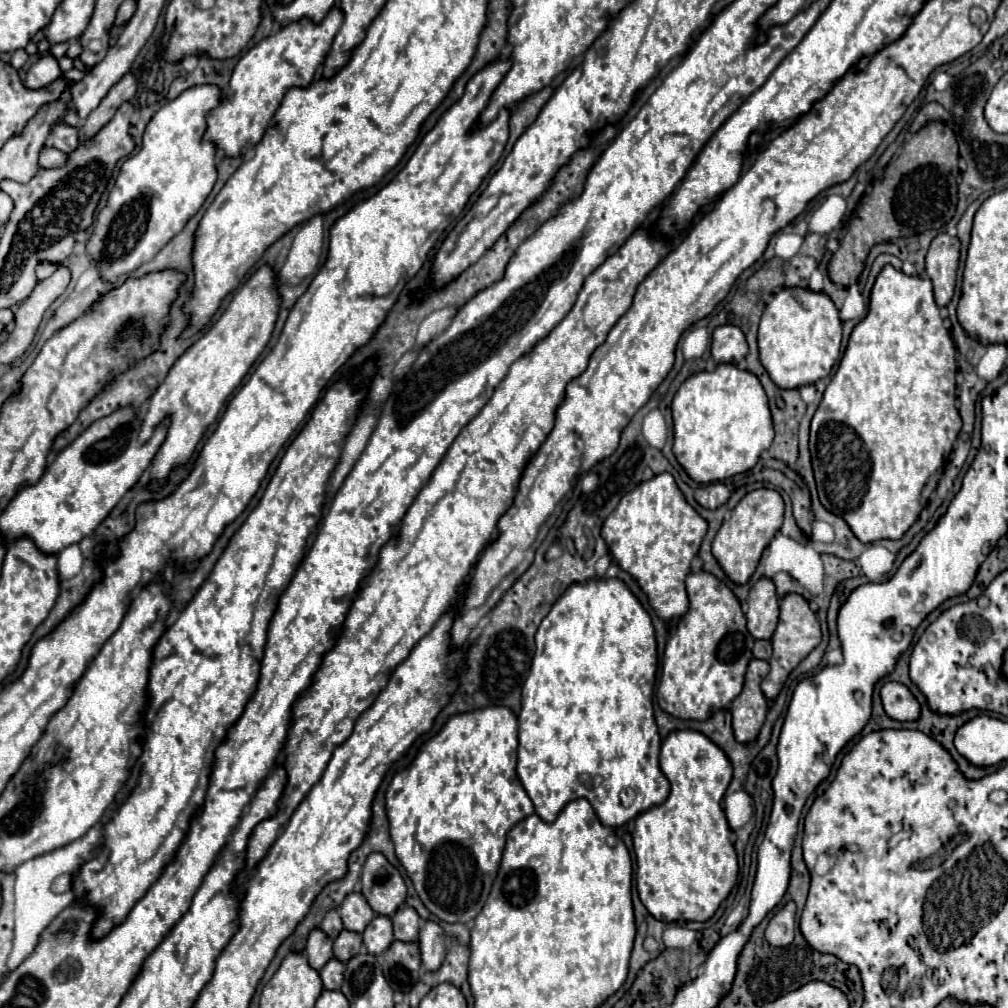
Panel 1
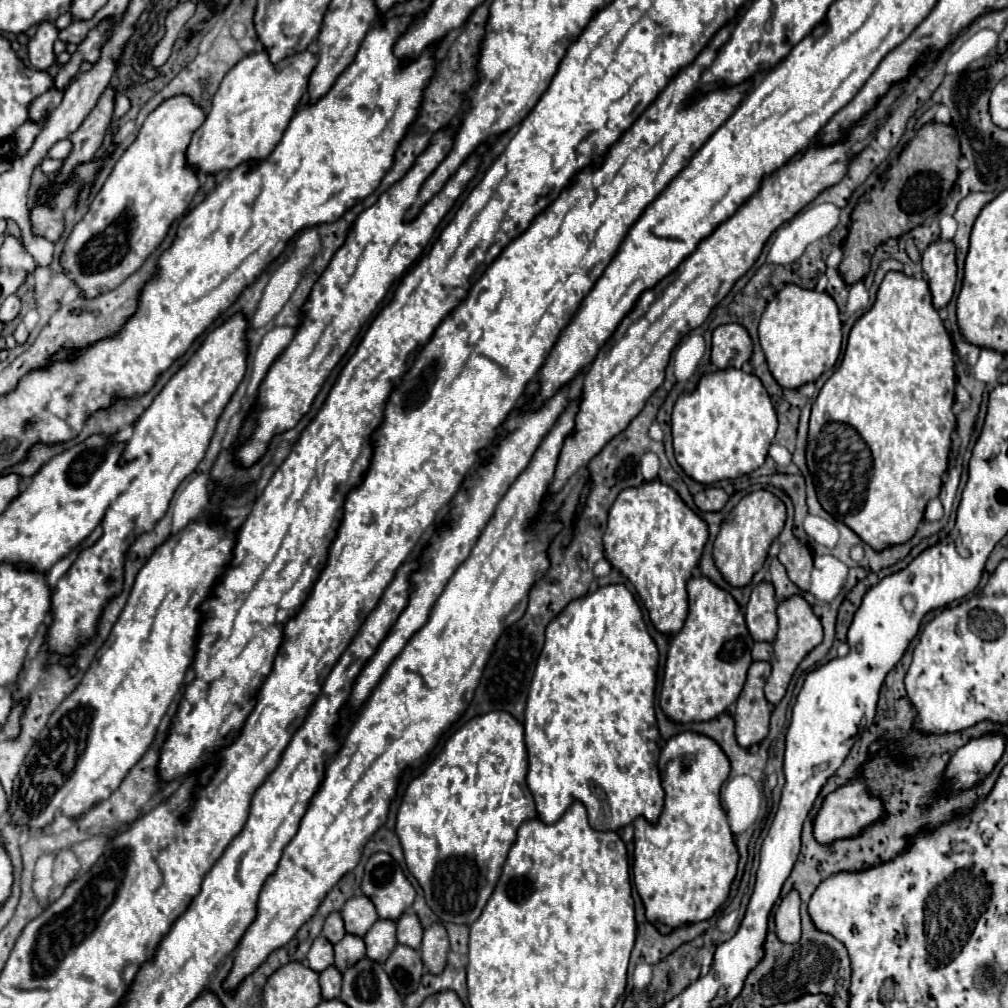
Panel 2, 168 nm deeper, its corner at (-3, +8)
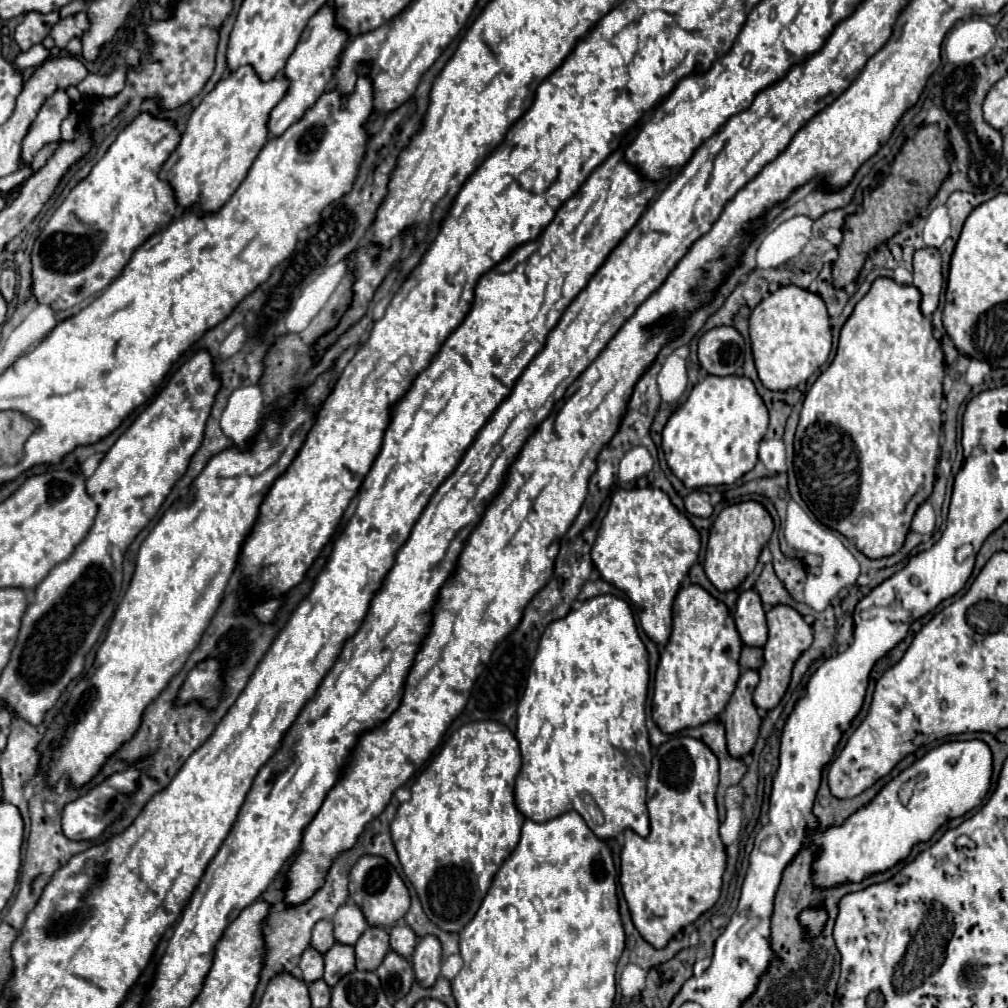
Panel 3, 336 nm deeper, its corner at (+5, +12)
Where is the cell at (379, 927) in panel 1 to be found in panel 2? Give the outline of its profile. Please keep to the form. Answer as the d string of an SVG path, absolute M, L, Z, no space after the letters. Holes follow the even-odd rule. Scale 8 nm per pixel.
M378 920L364 936L366 942L366 956L372 962L384 964L390 956L390 952L396 948L396 928L392 920Z

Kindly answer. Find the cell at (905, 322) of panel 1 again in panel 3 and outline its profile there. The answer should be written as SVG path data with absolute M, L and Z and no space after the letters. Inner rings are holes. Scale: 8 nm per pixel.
M884 276L874 280L874 284L870 286L868 294L856 304L854 312L850 314L850 318L842 326L838 350L836 350L836 356L834 356L832 364L818 376L818 380L808 390L804 406L802 406L802 412L800 412L800 424L798 424L798 430L796 430L794 468L796 468L796 478L798 478L798 486L800 486L800 494L802 494L804 502L808 504L812 514L822 524L826 524L828 528L838 530L840 534L844 534L868 558L892 556L894 552L898 552L902 548L902 544L906 540L906 534L910 530L914 508L926 498L926 494L922 494L918 498L916 492L922 490L922 488L926 488L926 492L930 490L928 486L930 486L930 480L934 478L934 470L936 470L936 464L938 464L940 434L942 434L942 410L940 410L940 404L942 404L942 398L944 398L944 392L942 392L944 352L940 348L940 342L932 336L930 318L926 318L920 312L920 300L922 300L922 294L920 294L920 290L916 286L896 284L892 278L884 278Z

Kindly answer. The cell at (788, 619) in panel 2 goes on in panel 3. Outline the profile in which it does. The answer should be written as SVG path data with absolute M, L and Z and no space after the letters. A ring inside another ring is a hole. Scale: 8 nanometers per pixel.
M786 604L772 606L766 612L766 618L768 618L770 632L768 632L768 642L764 646L764 664L758 670L760 682L758 682L758 688L754 690L754 704L762 710L770 710L782 700L782 696L788 688L788 682L790 682L794 662L812 644L812 628L804 622L802 614L796 612L794 608L790 608Z

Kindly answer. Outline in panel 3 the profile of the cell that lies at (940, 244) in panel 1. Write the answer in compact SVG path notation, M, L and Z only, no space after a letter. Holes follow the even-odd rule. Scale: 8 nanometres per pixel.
M922 248L914 252L914 286L922 292L922 314L930 318L938 308L942 290L942 254L938 248Z

